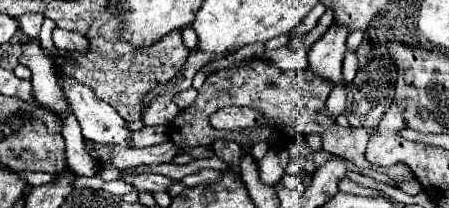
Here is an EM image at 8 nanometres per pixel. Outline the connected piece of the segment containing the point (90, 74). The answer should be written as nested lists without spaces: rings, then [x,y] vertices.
[[[176,29],[146,49],[132,49],[128,41],[104,41],[104,37],[96,37],[90,39],[88,53],[60,51],[60,55],[54,57],[44,49],[44,55],[52,59],[54,67],[64,73],[64,77],[76,79],[82,85],[90,87],[96,97],[112,105],[120,117],[124,117],[126,121],[142,121],[144,97],[152,89],[156,89],[156,85],[168,85],[180,75],[190,49],[184,45],[182,35]]]

